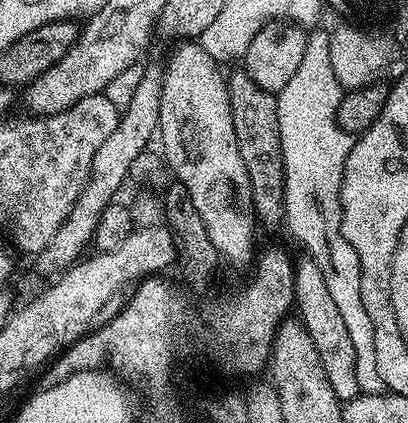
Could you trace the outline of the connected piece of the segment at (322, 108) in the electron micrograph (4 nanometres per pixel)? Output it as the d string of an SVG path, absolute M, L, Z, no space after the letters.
M324 30L324 32L313 32L309 33L306 49L304 50L304 58L298 60L296 66L296 74L292 74L291 80L288 82L288 86L284 86L281 90L276 93L278 100L278 114L279 114L279 138L282 143L282 154L283 154L283 172L284 172L284 196L283 196L283 210L285 212L284 224L285 227L290 227L290 232L303 244L305 253L309 256L314 257L314 260L320 271L324 274L325 285L328 286L328 291L332 296L334 302L336 302L337 309L340 310L341 317L344 318L345 327L348 330L349 337L352 338L353 349L356 350L356 380L359 382L359 393L365 394L367 392L381 392L383 391L382 379L380 373L376 371L376 349L374 342L374 334L372 334L372 321L368 319L368 314L364 314L364 302L360 298L360 258L356 258L356 250L352 250L352 246L348 246L348 238L344 238L342 233L342 203L340 202L340 186L342 185L342 179L344 178L344 162L348 158L348 154L352 150L354 145L355 137L351 133L343 130L338 124L338 107L342 101L344 95L344 89L342 83L336 78L336 74L332 70L332 54L330 53L330 32Z

